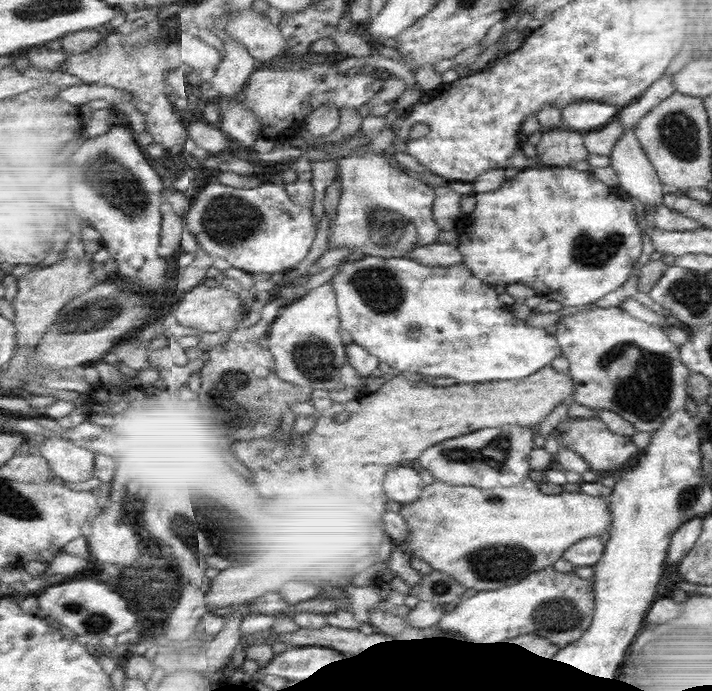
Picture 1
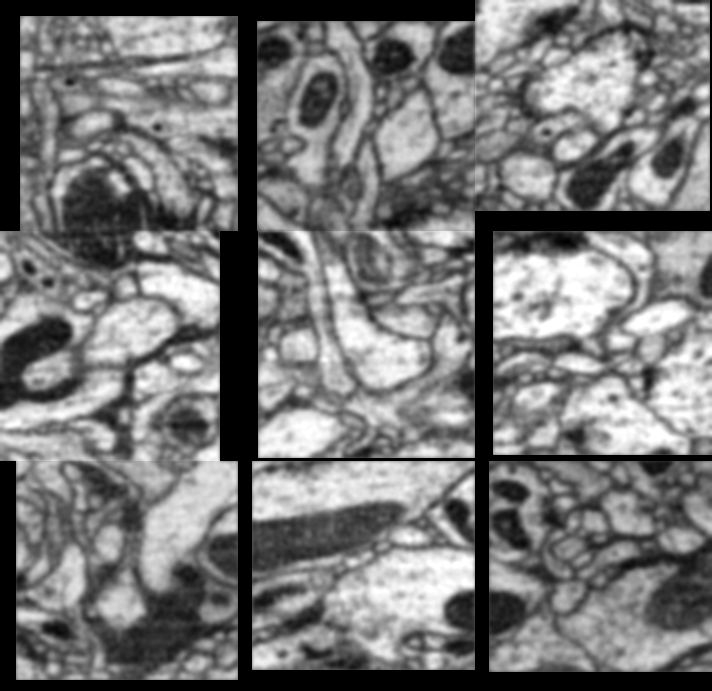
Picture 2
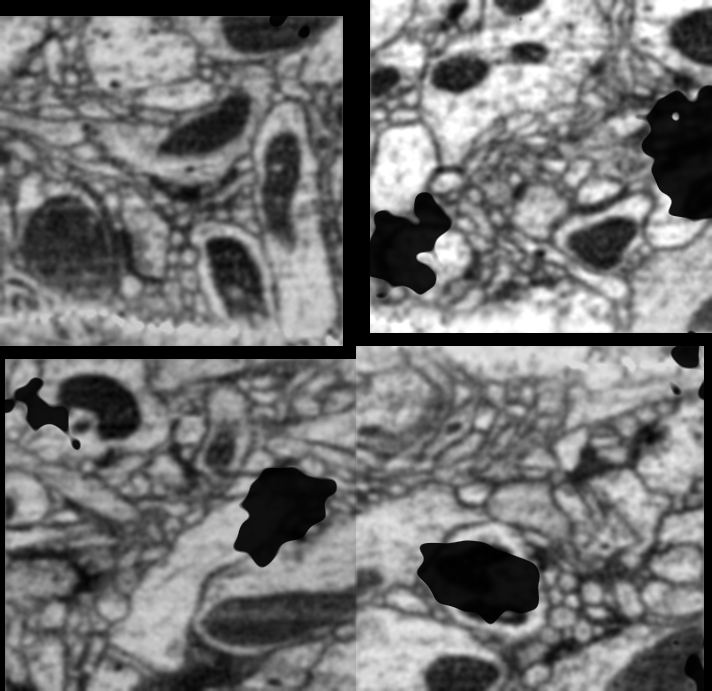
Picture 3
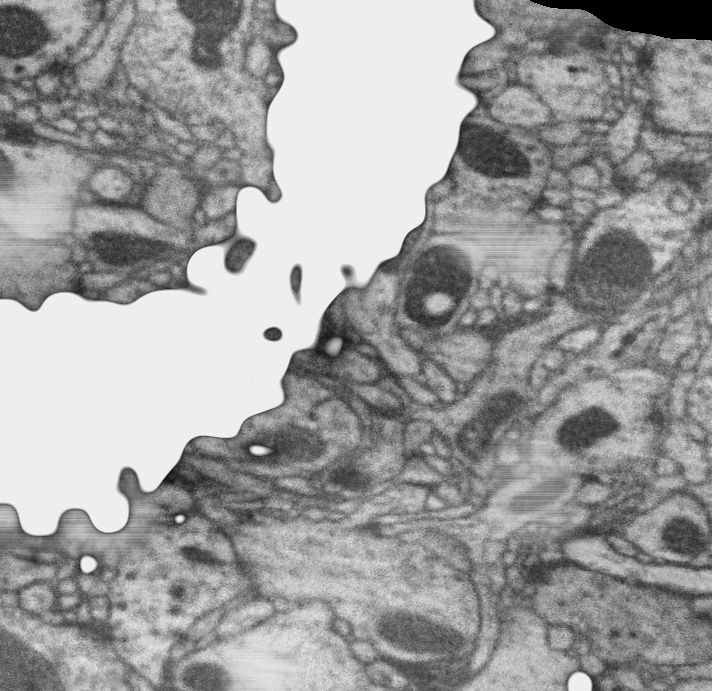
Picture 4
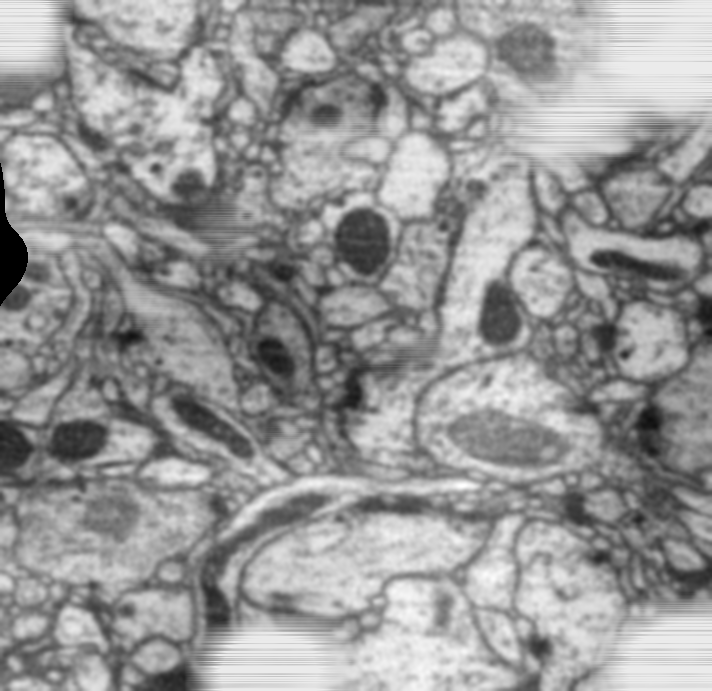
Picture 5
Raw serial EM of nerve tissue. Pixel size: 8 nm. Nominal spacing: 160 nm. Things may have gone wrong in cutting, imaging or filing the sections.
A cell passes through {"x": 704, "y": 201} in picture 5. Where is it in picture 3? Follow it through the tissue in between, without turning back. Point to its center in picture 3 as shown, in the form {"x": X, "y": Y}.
{"x": 596, "y": 192}

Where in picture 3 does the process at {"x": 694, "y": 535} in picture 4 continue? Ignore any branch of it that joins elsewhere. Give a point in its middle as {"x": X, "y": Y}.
{"x": 18, "y": 500}

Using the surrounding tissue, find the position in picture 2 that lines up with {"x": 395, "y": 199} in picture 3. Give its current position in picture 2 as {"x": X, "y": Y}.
{"x": 400, "y": 191}

